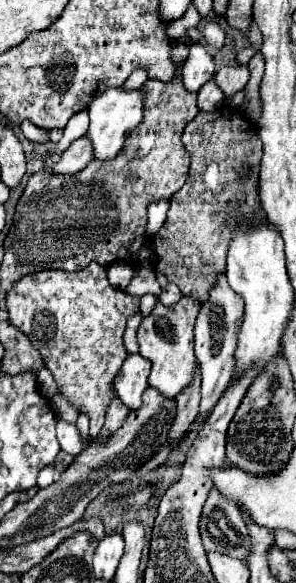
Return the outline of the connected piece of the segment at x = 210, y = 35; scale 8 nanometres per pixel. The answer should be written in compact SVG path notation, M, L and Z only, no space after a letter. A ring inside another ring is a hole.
M211 21L203 29L203 39L205 39L207 45L211 45L215 49L221 49L223 47L223 39L225 39L225 31L217 21Z

